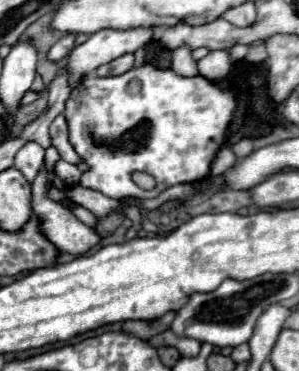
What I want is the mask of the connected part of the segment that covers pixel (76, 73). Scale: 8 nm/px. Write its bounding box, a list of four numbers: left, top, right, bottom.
[67,26,157,86]

